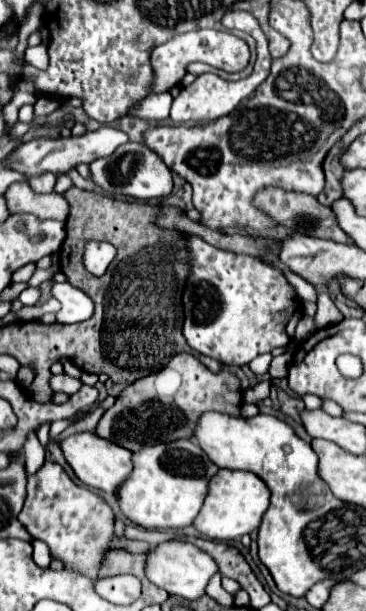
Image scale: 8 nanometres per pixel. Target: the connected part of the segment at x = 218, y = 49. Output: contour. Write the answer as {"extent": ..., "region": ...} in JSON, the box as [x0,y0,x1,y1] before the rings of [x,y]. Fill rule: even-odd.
{"extent":[150,30,250,94],"region":[[[182,30],[174,38],[152,50],[152,58],[150,58],[154,70],[152,92],[154,94],[168,92],[170,88],[178,86],[180,80],[186,76],[186,66],[192,62],[204,62],[226,72],[240,72],[248,66],[248,58],[250,58],[248,44],[234,34],[216,32],[216,30]]]}

